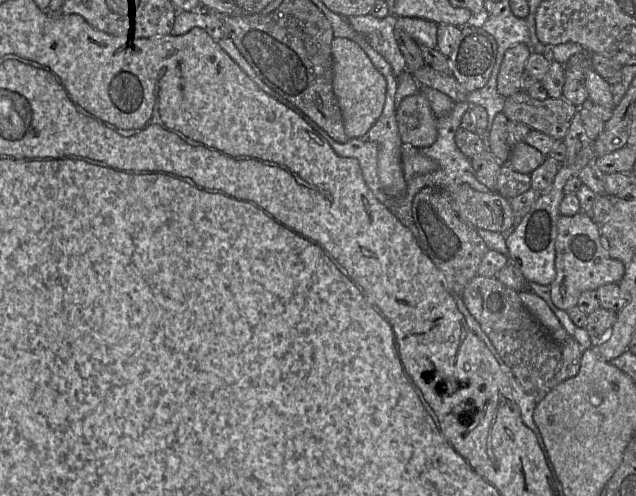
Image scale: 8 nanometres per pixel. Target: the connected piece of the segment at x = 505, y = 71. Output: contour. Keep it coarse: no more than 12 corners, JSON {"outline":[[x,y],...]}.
{"outline":[[524,43],[504,54],[497,90],[505,98],[522,90],[533,49]]}

